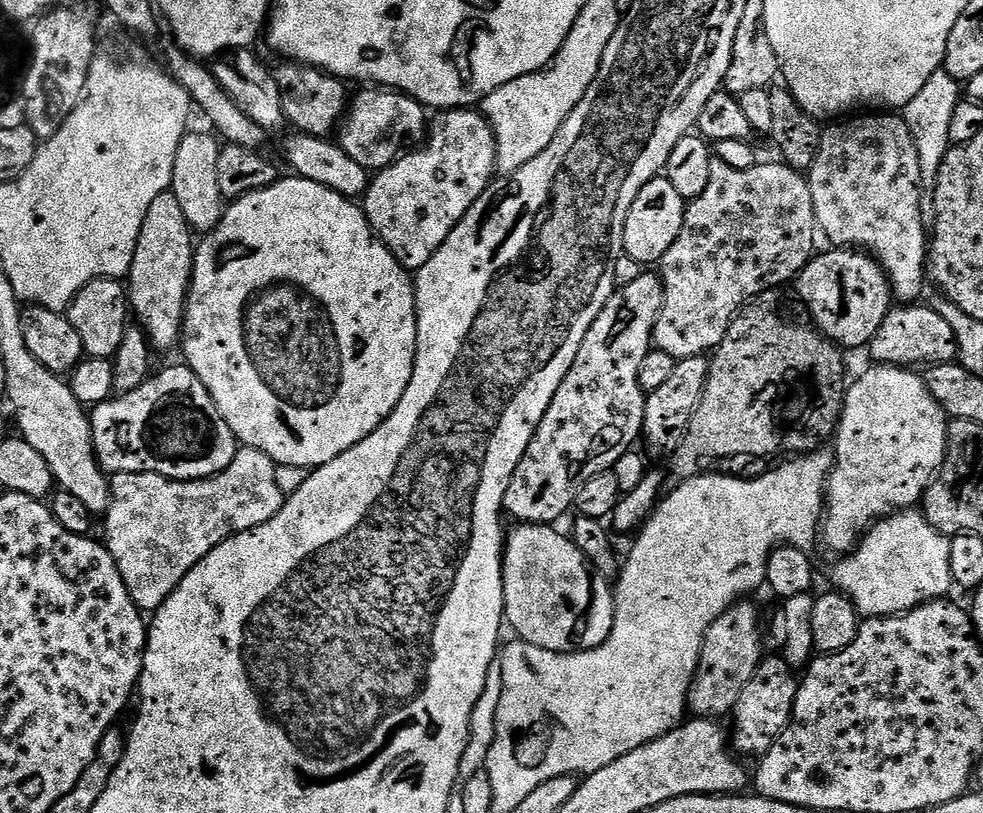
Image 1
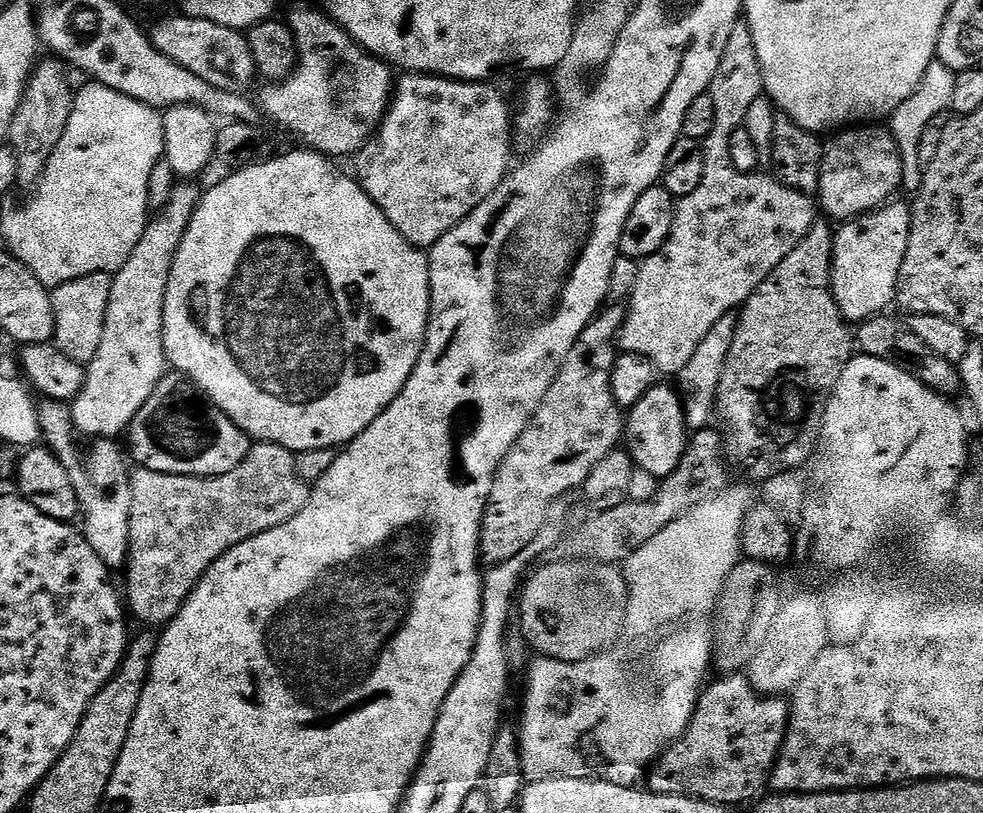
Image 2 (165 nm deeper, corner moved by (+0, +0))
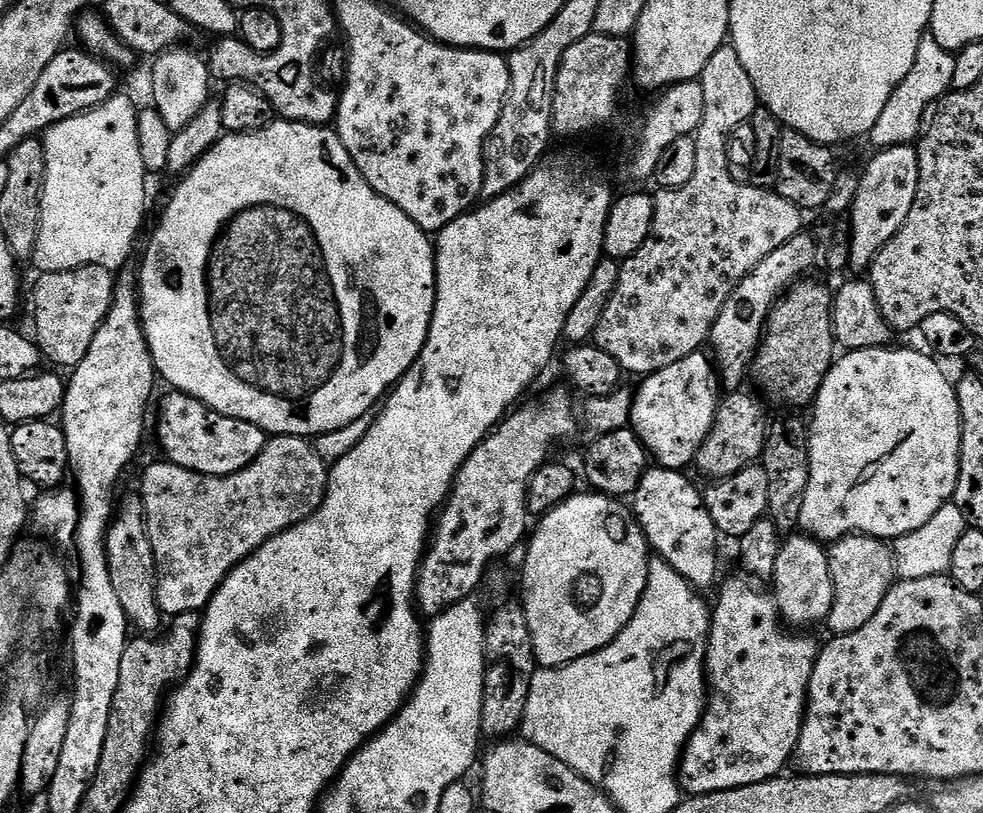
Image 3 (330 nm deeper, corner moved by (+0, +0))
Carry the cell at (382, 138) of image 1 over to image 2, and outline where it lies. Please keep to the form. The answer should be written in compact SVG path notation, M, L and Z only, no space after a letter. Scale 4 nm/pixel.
M300 4L286 16L286 23L296 43L296 69L284 80L263 85L258 99L261 113L301 136L313 152L329 158L355 157L392 103L393 69L370 55L319 7Z

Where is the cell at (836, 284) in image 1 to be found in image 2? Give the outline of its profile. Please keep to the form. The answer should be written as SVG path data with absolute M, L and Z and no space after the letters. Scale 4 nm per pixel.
M896 198L872 212L857 216L855 220L841 223L835 229L832 293L845 320L859 326L870 318L887 313L888 307L893 307L898 270L902 270L902 258L906 258L911 225L911 207Z

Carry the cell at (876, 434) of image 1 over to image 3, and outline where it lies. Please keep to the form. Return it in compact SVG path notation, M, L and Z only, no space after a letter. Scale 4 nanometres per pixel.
M896 347L867 348L857 352L845 351L844 357L841 355L833 363L831 372L826 374L820 393L816 395L811 405L812 420L810 419L808 428L809 484L806 486L802 501L799 527L818 541L835 542L841 540L843 536L859 534L876 536L879 540L892 542L897 536L905 536L926 526L926 522L930 522L930 518L934 518L934 514L938 514L938 510L942 510L942 506L952 500L960 465L960 411L956 385L951 379L948 381L947 374L935 364L937 361L927 351L915 352L912 348Z

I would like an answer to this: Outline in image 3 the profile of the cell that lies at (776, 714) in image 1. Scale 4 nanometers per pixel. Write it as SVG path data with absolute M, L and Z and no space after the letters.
M807 534L787 537L780 545L778 562L774 562L770 588L780 618L789 629L812 630L808 628L815 624L823 625L834 606L834 582L830 578L830 562L825 545Z

